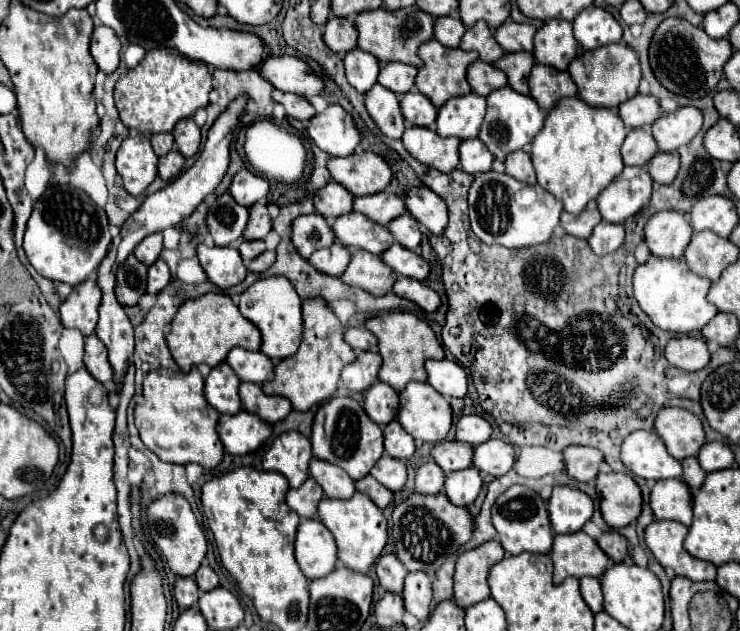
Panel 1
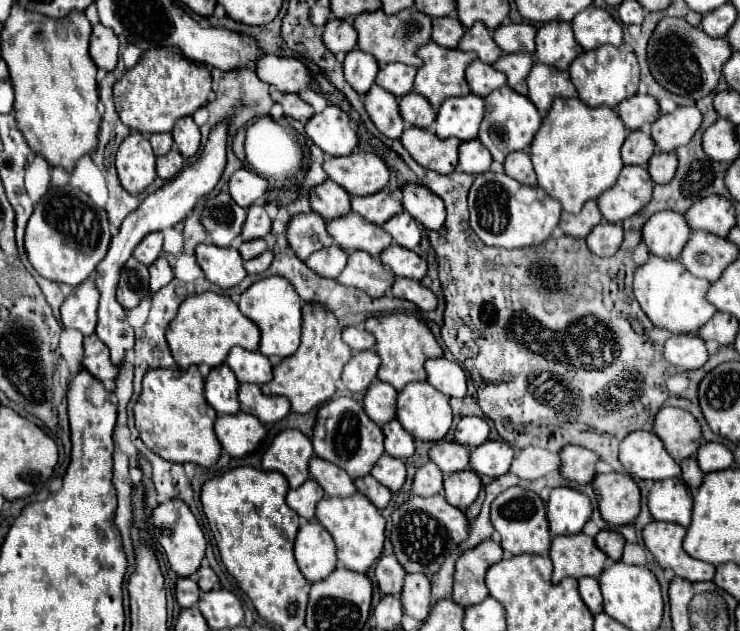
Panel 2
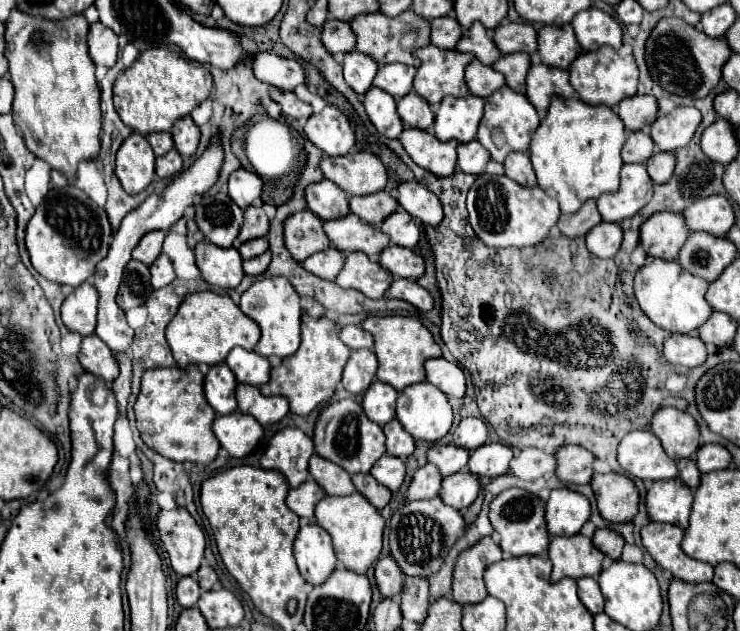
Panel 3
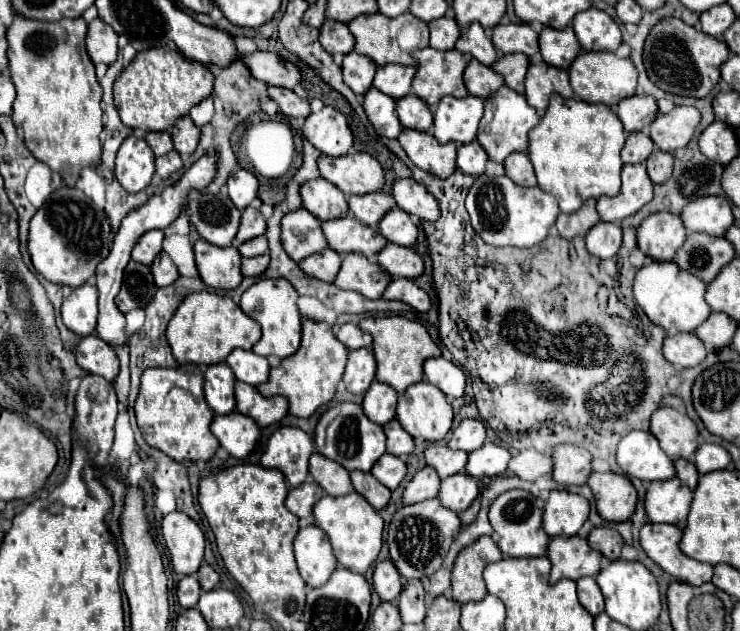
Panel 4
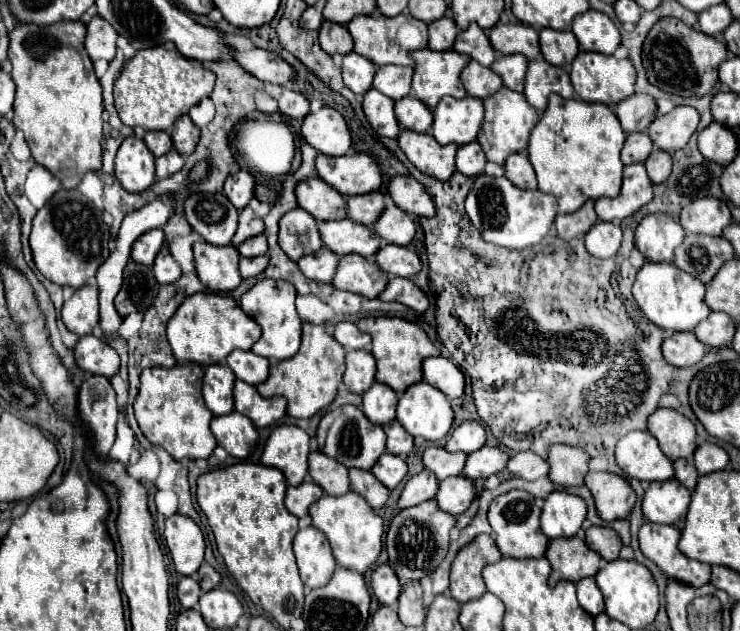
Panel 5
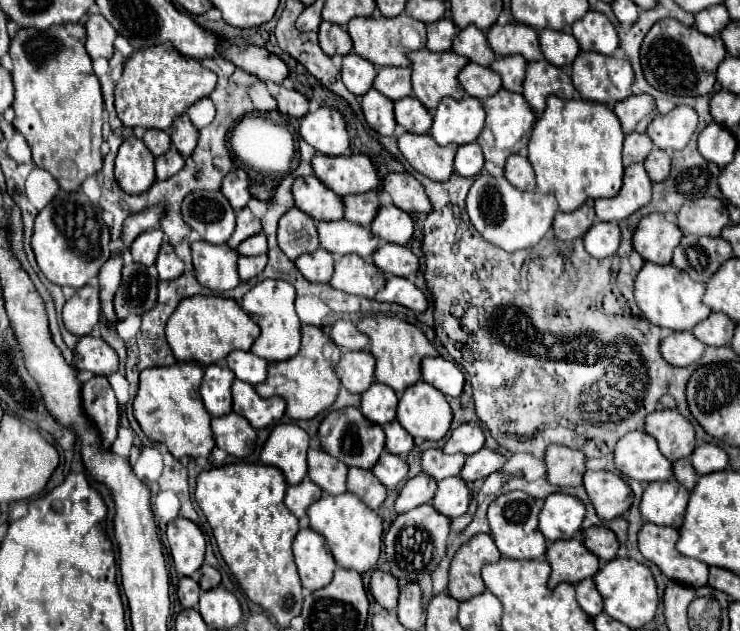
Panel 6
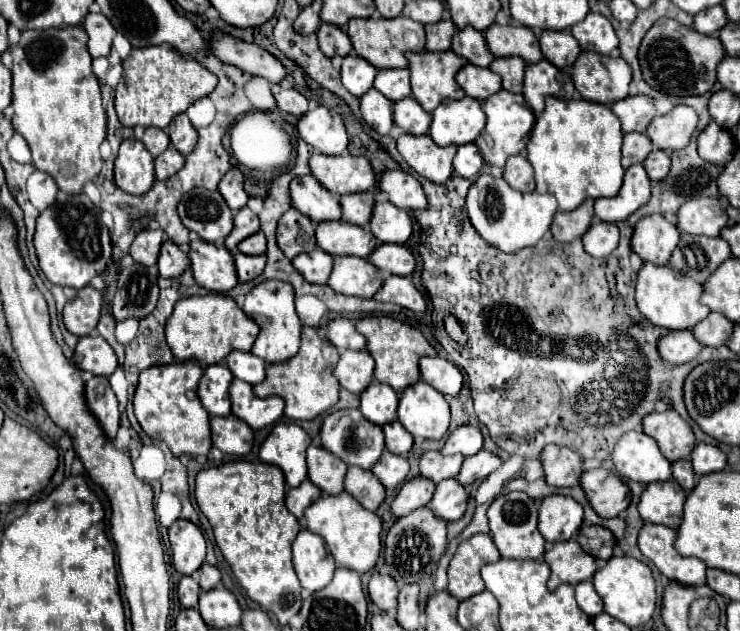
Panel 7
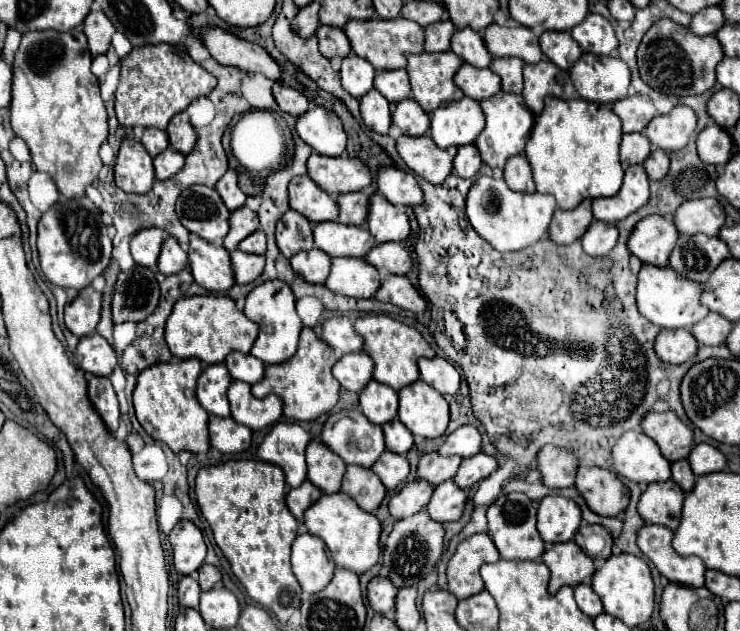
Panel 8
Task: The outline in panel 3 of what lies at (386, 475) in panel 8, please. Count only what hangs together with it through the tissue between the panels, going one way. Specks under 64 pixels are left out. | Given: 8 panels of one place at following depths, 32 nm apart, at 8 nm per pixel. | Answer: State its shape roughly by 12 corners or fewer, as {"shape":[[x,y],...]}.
{"shape":[[384,454],[370,472],[396,492],[406,476],[400,458]]}

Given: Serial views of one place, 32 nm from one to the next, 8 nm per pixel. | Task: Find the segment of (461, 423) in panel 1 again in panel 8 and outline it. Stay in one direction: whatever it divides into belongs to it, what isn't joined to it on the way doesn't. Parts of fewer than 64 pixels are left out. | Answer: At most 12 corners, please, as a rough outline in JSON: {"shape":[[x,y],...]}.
{"shape":[[460,426],[446,438],[442,456],[474,456],[482,448],[476,426]]}

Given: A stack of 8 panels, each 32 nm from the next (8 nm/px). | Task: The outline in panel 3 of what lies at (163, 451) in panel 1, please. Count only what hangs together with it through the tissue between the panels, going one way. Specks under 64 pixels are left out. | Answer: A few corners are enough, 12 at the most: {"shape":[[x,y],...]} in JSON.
{"shape":[[198,366],[154,368],[134,404],[144,444],[210,464],[220,442]]}

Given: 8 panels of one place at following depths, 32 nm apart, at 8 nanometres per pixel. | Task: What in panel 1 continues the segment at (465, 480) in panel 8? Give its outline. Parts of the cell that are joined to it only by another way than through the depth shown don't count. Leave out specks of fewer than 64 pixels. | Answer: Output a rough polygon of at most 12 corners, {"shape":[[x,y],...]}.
{"shape":[[486,440],[474,448],[474,466],[492,476],[514,464],[514,446]]}

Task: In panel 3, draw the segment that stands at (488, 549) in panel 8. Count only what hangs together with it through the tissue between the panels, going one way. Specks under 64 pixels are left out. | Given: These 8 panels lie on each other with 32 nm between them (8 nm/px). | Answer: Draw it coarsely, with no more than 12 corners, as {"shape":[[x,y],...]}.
{"shape":[[492,538],[464,550],[452,596],[476,604],[488,596],[484,570],[502,558]]}

